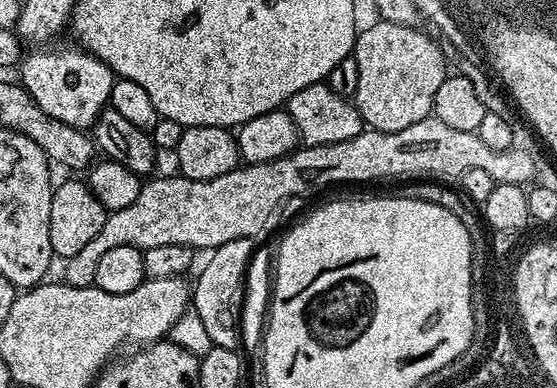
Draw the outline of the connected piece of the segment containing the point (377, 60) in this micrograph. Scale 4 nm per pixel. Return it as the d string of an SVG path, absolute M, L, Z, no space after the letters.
M380 19L371 26L371 30L363 30L357 34L357 42L353 46L352 55L355 66L359 66L359 86L355 86L352 101L356 104L362 121L374 132L394 132L406 126L415 126L415 122L430 119L435 102L435 90L443 86L446 73L446 53L442 45L421 32L420 27L397 25L395 22Z

